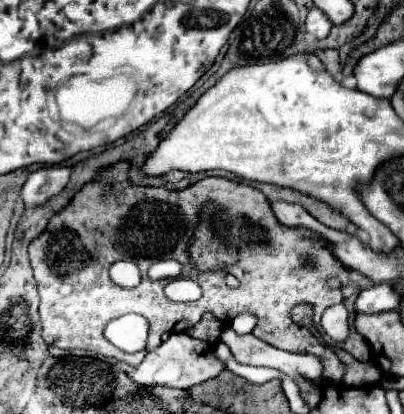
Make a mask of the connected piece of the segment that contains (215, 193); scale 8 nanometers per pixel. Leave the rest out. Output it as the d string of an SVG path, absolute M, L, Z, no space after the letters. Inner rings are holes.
M120 162L114 164L110 168L106 168L102 172L102 180L100 182L90 182L86 184L74 198L72 202L56 212L46 230L34 238L30 242L28 254L30 254L30 262L32 262L32 270L34 270L34 278L38 282L38 292L40 292L40 320L42 320L42 338L46 344L56 346L56 348L84 348L90 350L94 354L102 354L102 356L112 356L116 360L128 362L130 366L138 366L144 358L144 354L126 354L126 352L118 352L116 346L112 346L106 338L104 338L104 328L110 320L120 318L124 314L140 314L150 322L150 348L156 348L162 340L164 332L172 332L174 326L178 324L178 332L184 332L188 328L192 328L194 324L200 322L202 314L206 310L210 310L216 320L230 324L236 316L250 312L256 316L256 328L254 328L254 336L258 336L260 340L274 344L276 348L288 350L288 352L310 352L322 358L324 362L324 374L328 378L332 378L332 384L340 384L342 376L346 372L346 366L340 362L340 358L324 344L318 342L318 338L312 336L312 332L308 328L298 326L296 322L292 322L290 318L290 308L302 302L308 302L312 306L316 306L316 312L324 312L330 304L342 304L344 296L342 290L326 290L324 282L328 278L338 278L342 282L342 286L354 286L358 290L366 288L372 284L370 278L362 276L356 270L346 268L340 260L336 260L330 252L330 248L312 232L308 230L292 230L288 226L282 226L272 212L270 202L266 200L266 196L244 184L244 182L234 182L234 180L224 180L224 178L204 178L184 190L172 192L166 188L146 188L146 186L130 186L126 182L126 170L128 164ZM214 202L220 206L220 210L210 218L212 228L222 236L222 240L226 244L236 244L238 250L238 262L226 266L226 272L234 274L240 280L238 288L230 288L224 280L224 270L218 268L216 272L200 272L192 260L192 256L188 254L190 248L190 236L194 234L194 228L198 228L200 222L200 214L202 208ZM158 258L174 258L184 266L182 278L192 278L202 286L202 298L196 302L188 302L188 304L174 304L170 300L166 300L164 296L164 284L166 282L152 282L148 280L146 272L150 268L152 262L156 262ZM118 260L130 260L140 268L142 274L142 284L136 288L120 288L114 286L114 282L108 276L108 268L118 262Z

